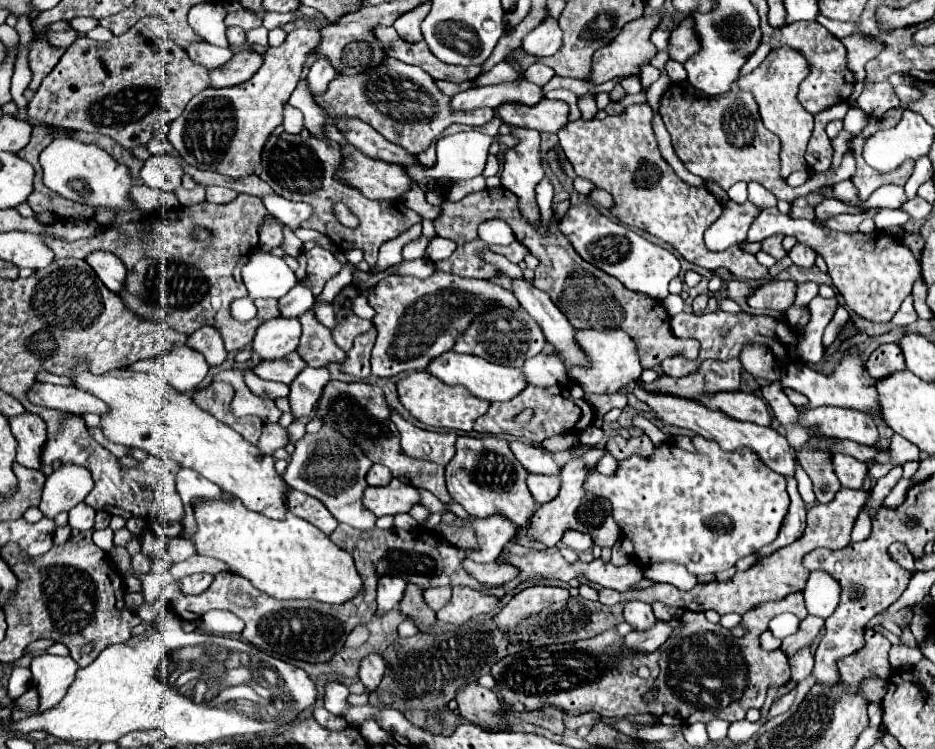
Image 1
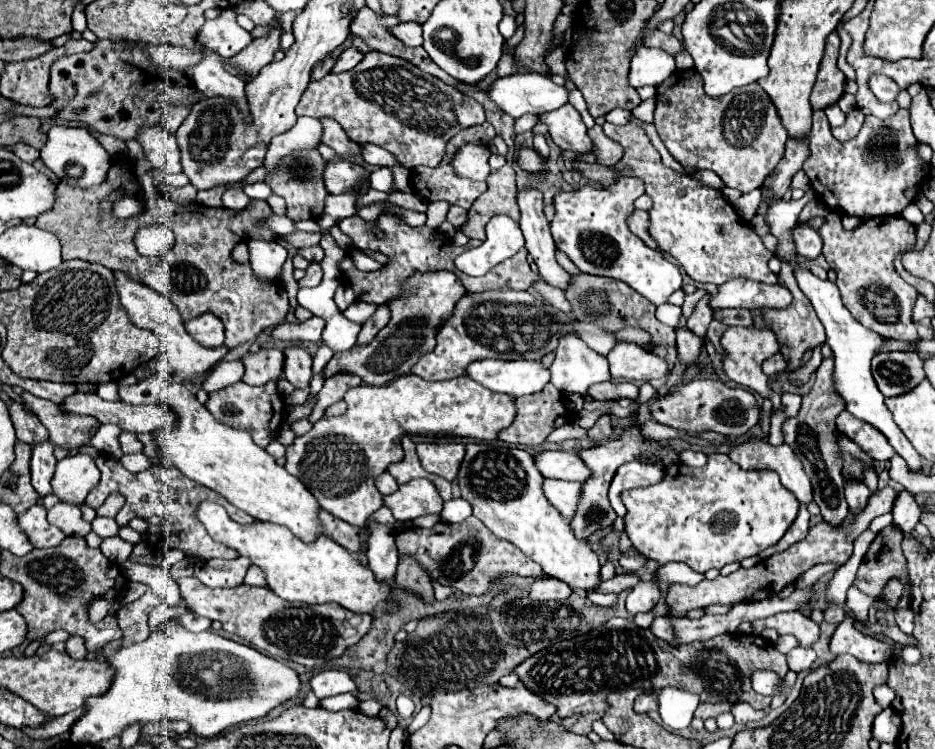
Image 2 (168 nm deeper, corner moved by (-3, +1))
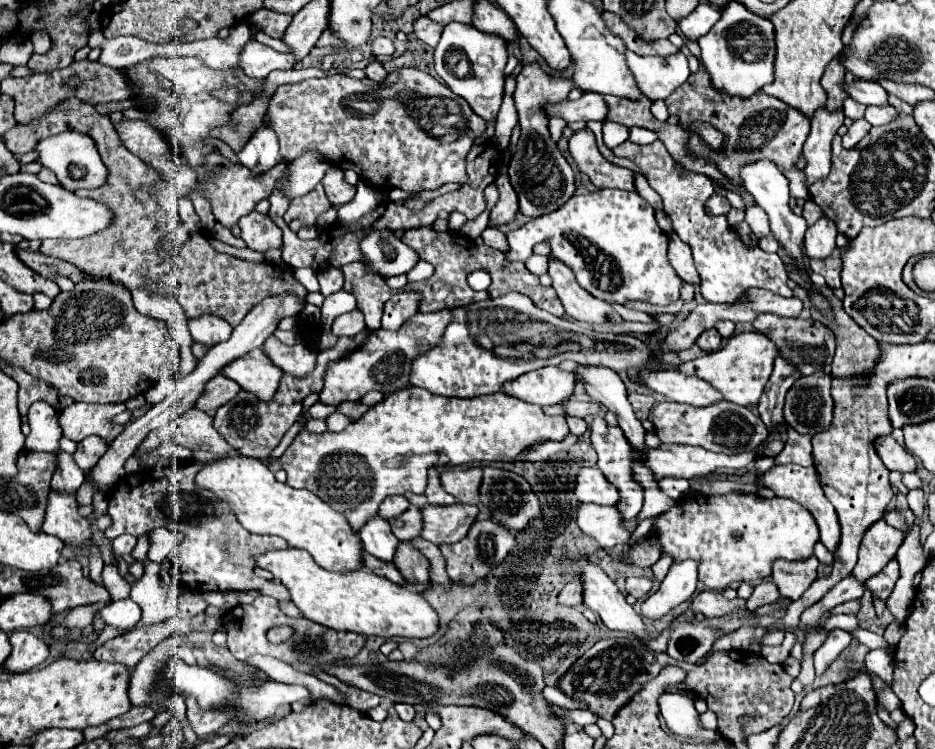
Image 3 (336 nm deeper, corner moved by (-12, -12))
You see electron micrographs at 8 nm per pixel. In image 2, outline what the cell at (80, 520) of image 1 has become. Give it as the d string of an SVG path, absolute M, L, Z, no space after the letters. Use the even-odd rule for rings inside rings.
M97 516L93 522L91 522L91 528L95 534L99 534L101 538L107 538L107 536L117 536L117 522L113 518L101 518Z

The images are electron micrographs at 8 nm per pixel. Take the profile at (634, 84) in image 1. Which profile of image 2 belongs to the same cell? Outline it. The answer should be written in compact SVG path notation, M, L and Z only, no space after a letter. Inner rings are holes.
M641 46L629 68L629 84L633 88L641 86L659 86L675 72L675 60L671 54L659 50L659 48L647 48Z

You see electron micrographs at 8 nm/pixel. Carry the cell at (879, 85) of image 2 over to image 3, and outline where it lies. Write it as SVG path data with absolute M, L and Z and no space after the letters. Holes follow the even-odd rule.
M854 81L850 85L844 83L844 89L858 103L864 103L864 105L886 105L888 93L876 81Z

